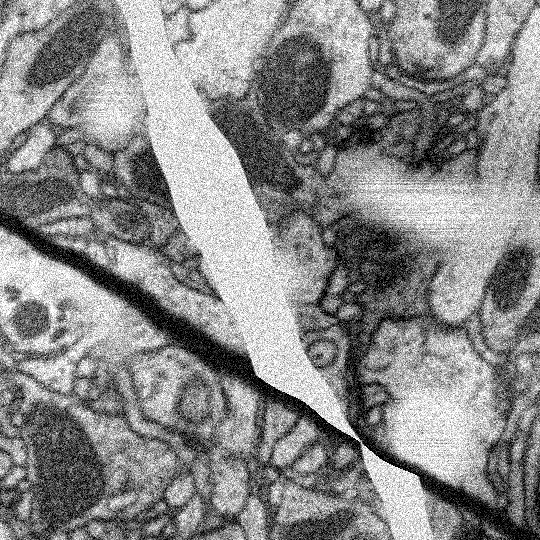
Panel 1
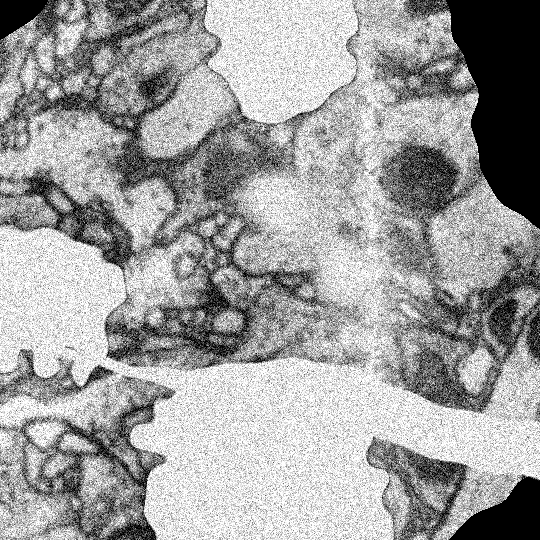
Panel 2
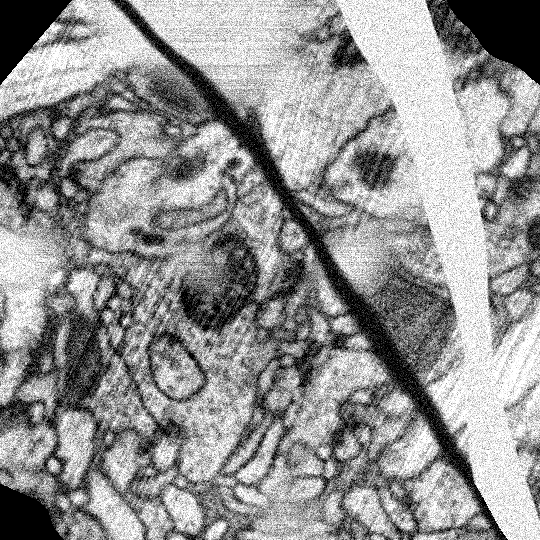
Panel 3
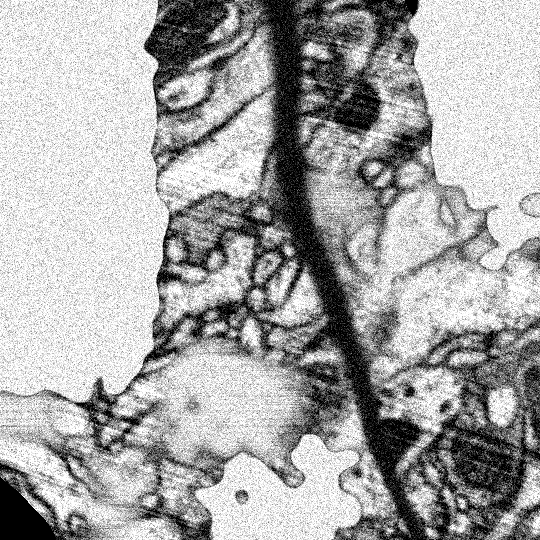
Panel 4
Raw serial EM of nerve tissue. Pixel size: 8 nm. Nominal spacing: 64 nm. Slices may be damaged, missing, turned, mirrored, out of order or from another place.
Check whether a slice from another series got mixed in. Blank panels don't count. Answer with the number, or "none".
none

